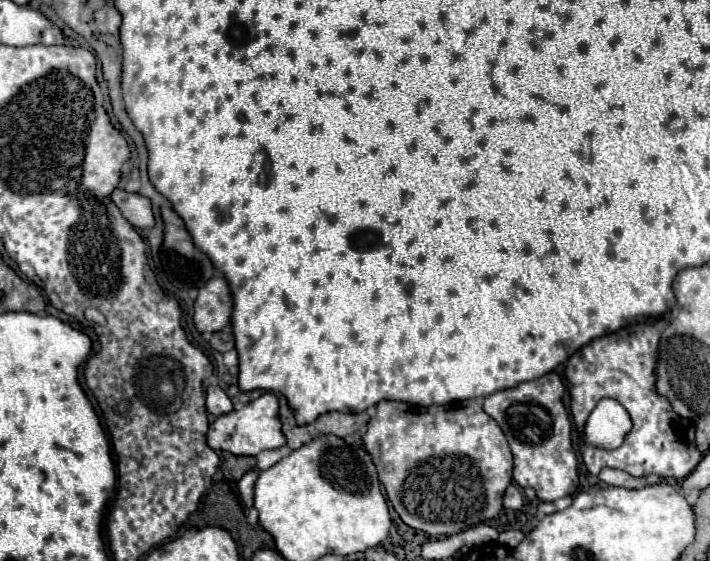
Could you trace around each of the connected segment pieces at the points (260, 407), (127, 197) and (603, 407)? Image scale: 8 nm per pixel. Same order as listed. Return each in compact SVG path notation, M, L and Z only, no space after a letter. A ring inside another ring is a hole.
M262 393L258 399L246 403L240 411L220 415L206 433L206 443L214 451L230 451L234 455L258 455L264 449L278 449L286 443L278 423L278 399L272 393Z
M114 189L110 199L118 205L122 217L136 229L146 229L154 227L154 215L150 207L150 199L138 195L138 193L128 193L124 189Z
M605 398L598 402L589 415L584 433L590 445L612 450L622 445L631 428L632 422L623 422L617 401Z

